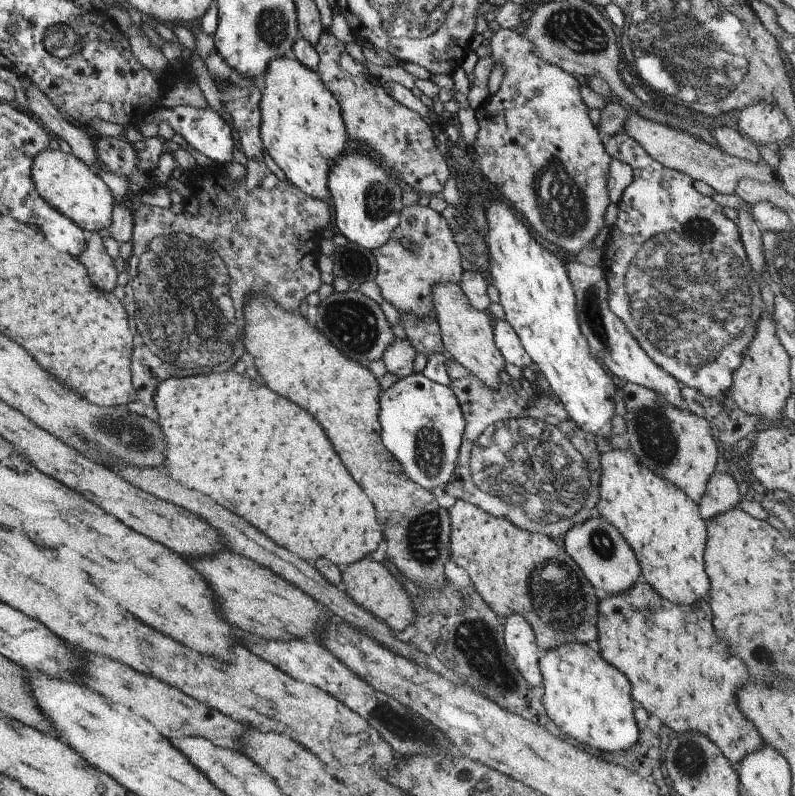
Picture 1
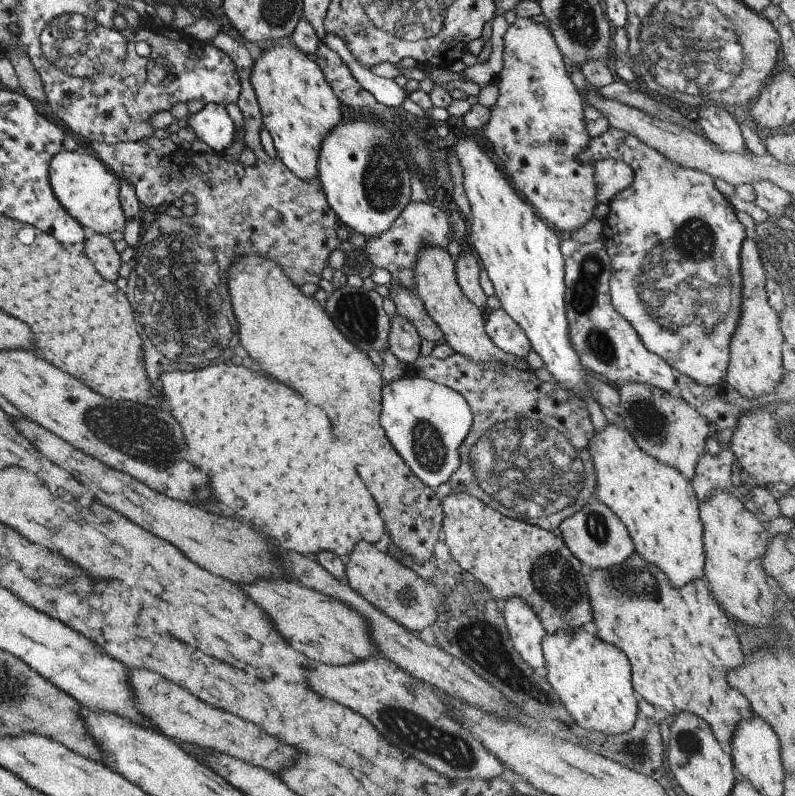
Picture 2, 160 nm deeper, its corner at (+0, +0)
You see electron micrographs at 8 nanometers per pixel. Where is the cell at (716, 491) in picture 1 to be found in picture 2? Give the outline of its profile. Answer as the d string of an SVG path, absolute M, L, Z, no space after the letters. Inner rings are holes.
M723 448L717 455L705 452L698 456L695 463L691 483L698 502L705 500L715 489L725 489L731 486L731 463L734 456L730 450Z

